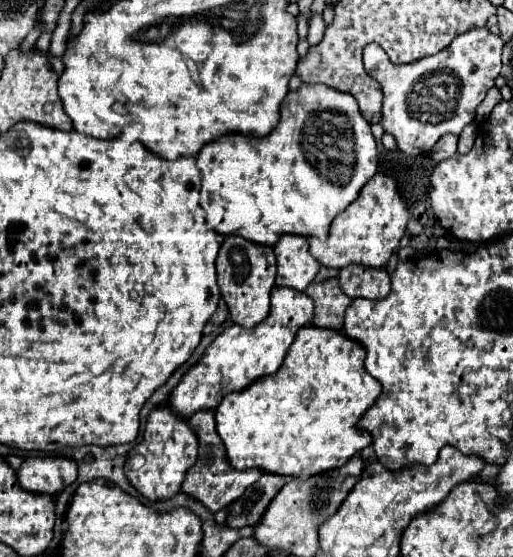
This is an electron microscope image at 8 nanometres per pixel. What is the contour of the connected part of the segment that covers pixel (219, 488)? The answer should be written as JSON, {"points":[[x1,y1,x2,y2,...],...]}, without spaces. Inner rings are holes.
{"points":[[198,411,192,419,188,419,190,429,196,433,198,437,198,461,196,465,186,473,186,479,182,483,182,493,194,497,196,501,200,501,208,511,216,513,224,507,228,507,232,501,236,501,244,489,248,489,252,483,256,483,260,479,260,471,258,469,246,469,246,471,236,471,228,465,226,455,224,455,224,445,222,439,216,433,216,423,214,423,214,413,212,411]]}

